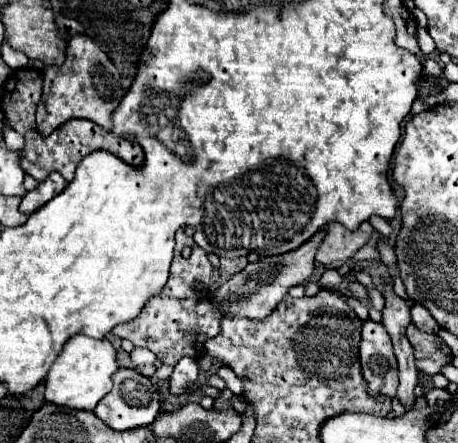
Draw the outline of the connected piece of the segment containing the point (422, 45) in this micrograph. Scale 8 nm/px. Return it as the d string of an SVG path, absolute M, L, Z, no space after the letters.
M420 28L417 32L417 40L420 52L426 56L426 54L432 54L436 50L434 40L432 40L428 31L424 28Z

